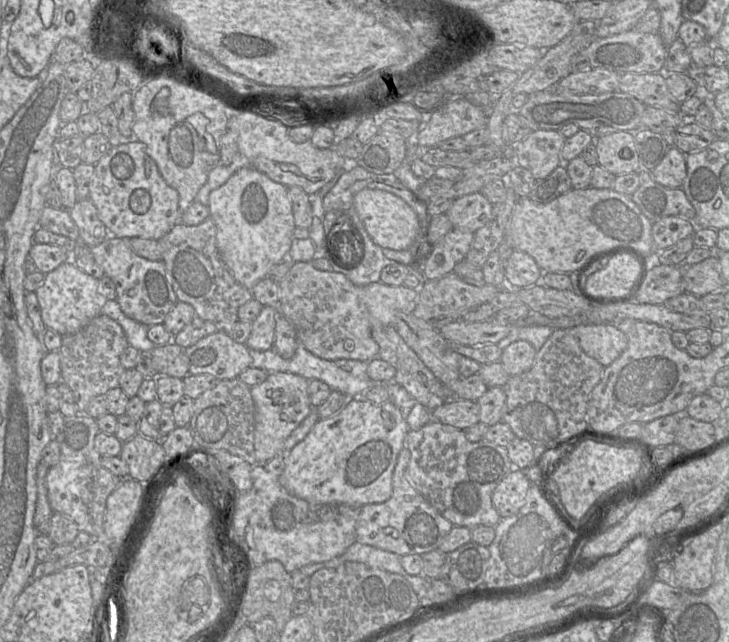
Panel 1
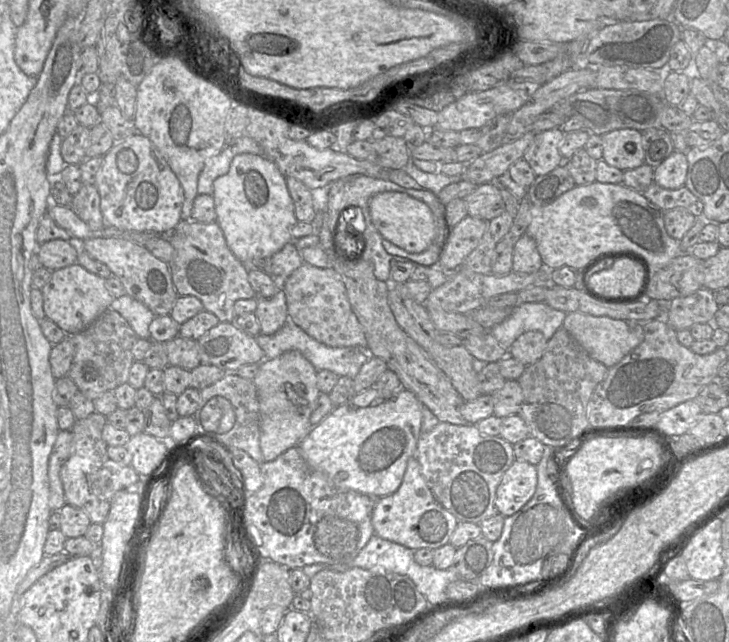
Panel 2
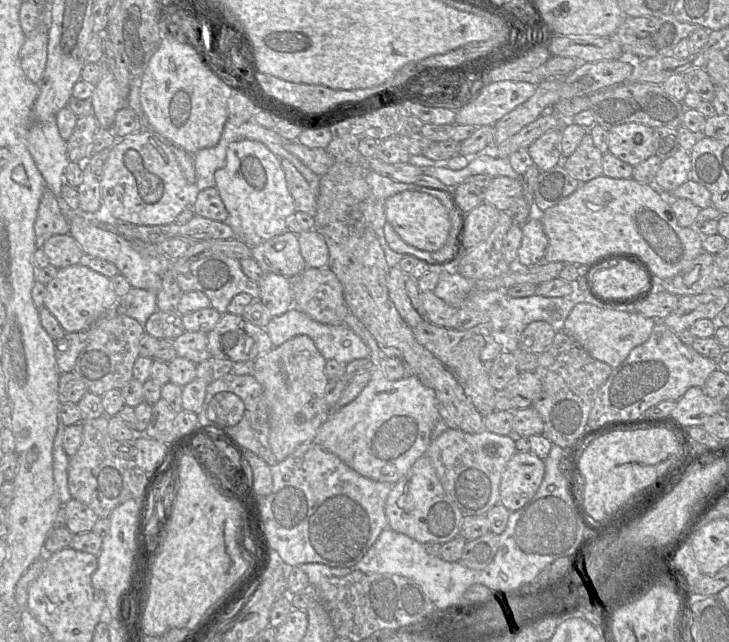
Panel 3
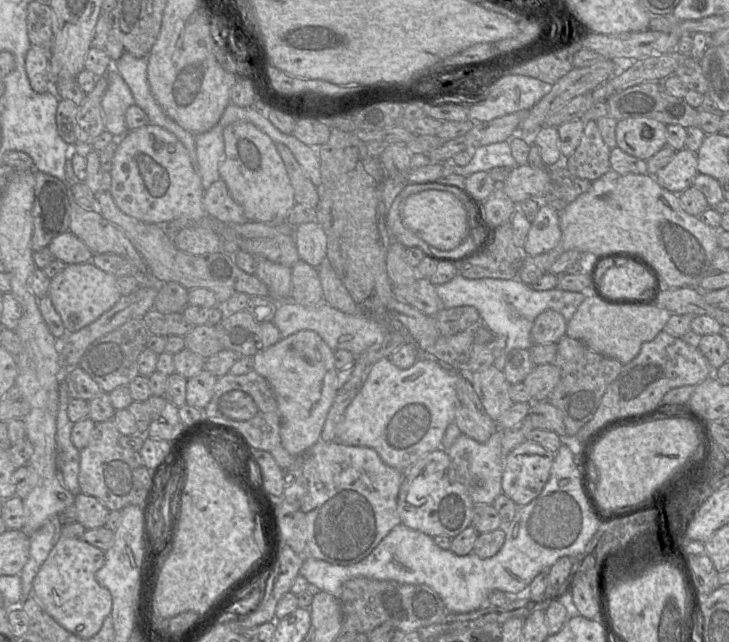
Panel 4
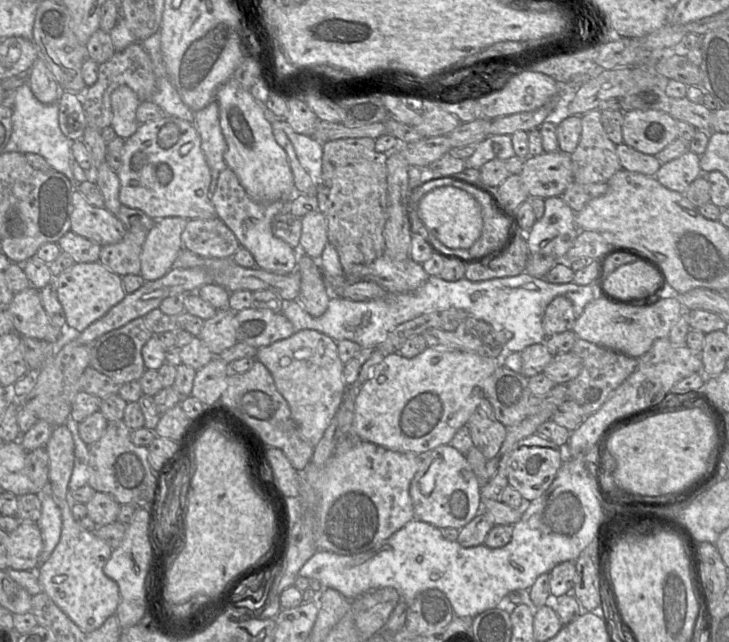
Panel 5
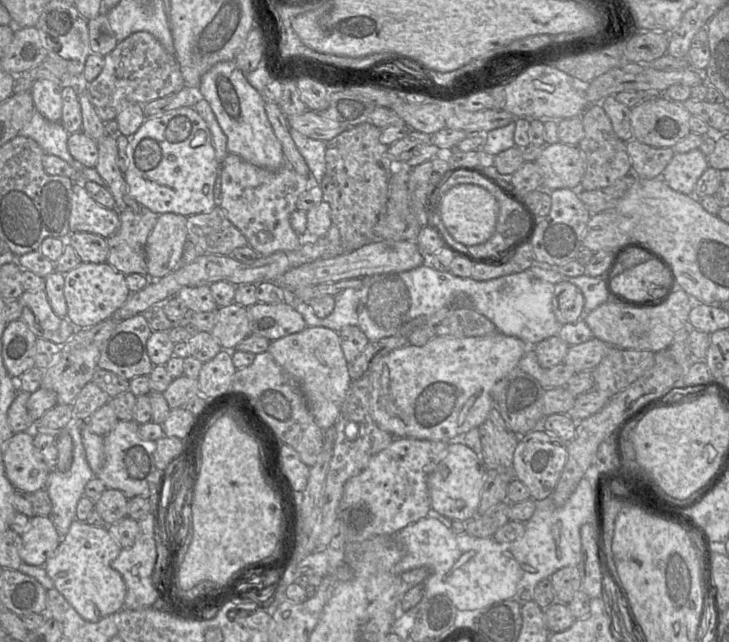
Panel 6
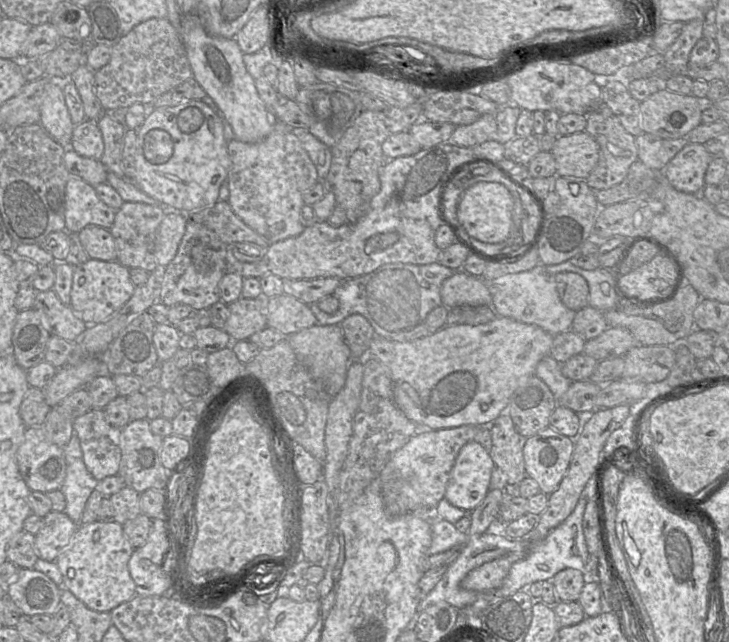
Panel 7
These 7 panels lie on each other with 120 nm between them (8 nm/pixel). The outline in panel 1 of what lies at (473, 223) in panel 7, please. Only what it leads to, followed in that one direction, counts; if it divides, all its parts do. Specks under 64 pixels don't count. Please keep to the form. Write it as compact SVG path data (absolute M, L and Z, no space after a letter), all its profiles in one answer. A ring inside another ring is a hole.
M365 187L355 194L353 206L367 233L381 248L407 250L415 242L420 229L419 218L402 198L381 189Z

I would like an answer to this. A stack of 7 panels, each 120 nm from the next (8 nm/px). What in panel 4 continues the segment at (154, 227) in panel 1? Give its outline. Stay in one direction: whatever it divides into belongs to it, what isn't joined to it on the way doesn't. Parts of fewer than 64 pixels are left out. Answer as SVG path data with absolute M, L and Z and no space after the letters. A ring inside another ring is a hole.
M149 123L127 131L119 138L110 174L111 196L117 207L128 216L153 224L166 224L177 218L189 218L193 222L200 222L207 216L202 203L204 189L199 171L193 167L189 154L180 140L161 126Z

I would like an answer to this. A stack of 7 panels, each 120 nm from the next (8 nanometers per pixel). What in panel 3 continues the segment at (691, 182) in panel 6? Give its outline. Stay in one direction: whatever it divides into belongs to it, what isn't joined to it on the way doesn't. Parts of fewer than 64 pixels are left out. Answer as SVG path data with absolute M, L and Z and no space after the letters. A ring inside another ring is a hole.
M680 148L671 157L662 161L654 181L664 192L672 192L690 180L691 169L690 152Z

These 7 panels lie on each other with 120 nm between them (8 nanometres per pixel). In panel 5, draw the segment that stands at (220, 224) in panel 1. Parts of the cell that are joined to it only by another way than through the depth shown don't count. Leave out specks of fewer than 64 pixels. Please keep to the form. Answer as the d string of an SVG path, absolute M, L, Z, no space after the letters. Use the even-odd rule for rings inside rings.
M233 77L218 89L216 102L219 107L221 130L226 140L225 163L237 175L247 194L260 203L290 200L296 194L293 174L286 152L276 142L273 127L264 116L263 104L255 100L251 92L243 89Z

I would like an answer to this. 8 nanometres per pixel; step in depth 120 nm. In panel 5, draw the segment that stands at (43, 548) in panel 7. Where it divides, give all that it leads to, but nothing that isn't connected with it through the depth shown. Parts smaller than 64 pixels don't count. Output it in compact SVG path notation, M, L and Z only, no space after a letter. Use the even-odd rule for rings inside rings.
M32 520L20 521L18 527L9 533L7 565L14 570L37 570L42 549L43 539L37 522Z

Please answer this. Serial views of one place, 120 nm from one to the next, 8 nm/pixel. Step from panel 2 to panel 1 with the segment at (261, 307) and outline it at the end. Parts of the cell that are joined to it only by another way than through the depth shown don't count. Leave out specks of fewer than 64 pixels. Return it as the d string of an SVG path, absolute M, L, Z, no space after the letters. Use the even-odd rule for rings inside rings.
M277 306L262 308L258 317L252 322L251 334L245 342L249 349L266 351L273 347L278 314Z

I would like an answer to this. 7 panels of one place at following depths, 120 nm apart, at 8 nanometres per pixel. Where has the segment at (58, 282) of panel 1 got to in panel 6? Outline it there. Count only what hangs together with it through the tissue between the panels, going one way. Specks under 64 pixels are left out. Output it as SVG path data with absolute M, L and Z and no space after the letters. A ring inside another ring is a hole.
M81 262L77 267L64 274L66 318L77 329L89 328L110 318L127 301L130 294L126 276L107 262Z

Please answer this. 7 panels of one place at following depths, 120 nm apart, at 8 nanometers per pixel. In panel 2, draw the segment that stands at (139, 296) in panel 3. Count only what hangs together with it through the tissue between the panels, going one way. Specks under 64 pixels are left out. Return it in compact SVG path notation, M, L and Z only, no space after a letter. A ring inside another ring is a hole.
M126 294L114 299L110 309L127 320L138 338L150 339L149 325L156 316L146 305Z

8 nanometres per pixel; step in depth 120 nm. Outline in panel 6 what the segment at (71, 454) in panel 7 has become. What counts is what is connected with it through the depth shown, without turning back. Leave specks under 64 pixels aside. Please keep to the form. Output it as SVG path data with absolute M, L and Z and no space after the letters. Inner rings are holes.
M72 420L67 426L73 441L73 459L67 471L54 469L46 481L46 490L52 502L50 518L63 538L76 519L76 507L84 495L86 484L95 476L91 470L82 443L81 430L84 423Z

